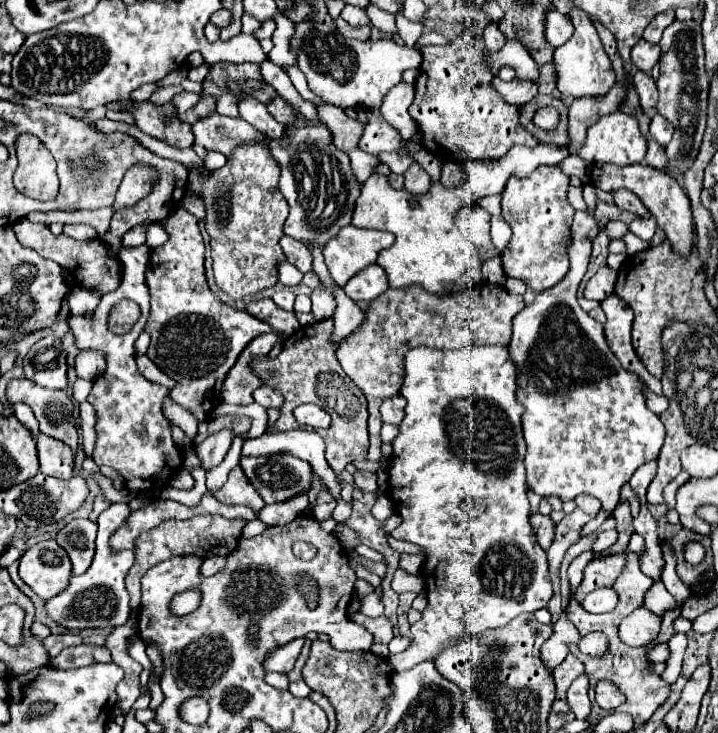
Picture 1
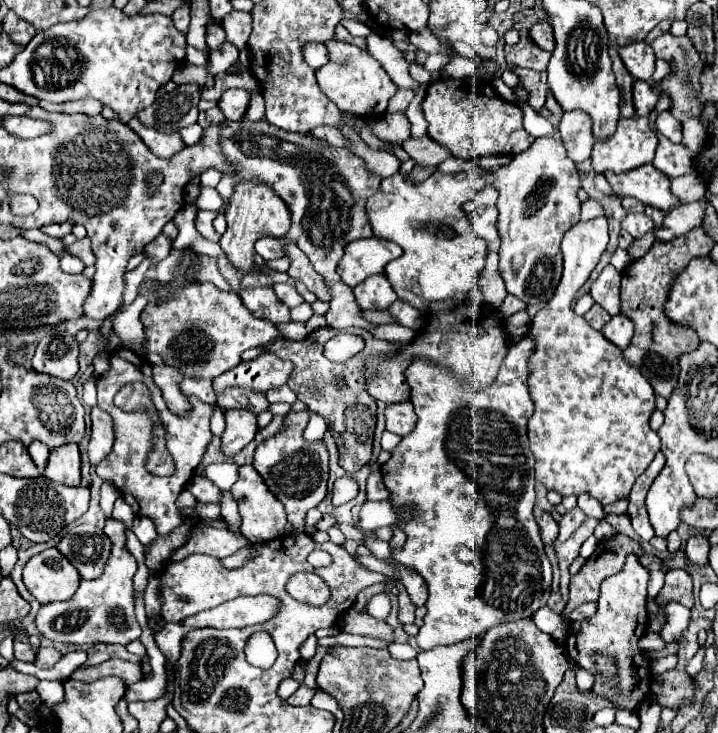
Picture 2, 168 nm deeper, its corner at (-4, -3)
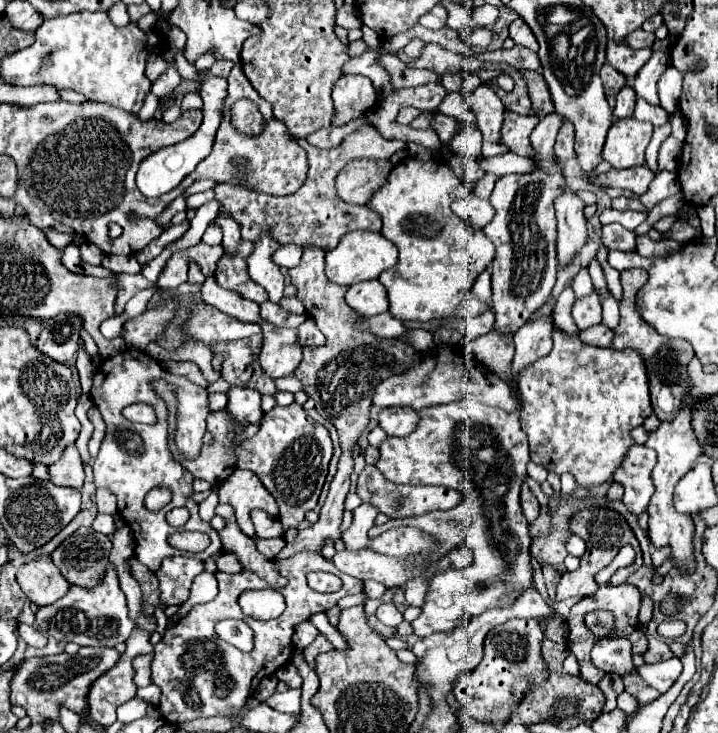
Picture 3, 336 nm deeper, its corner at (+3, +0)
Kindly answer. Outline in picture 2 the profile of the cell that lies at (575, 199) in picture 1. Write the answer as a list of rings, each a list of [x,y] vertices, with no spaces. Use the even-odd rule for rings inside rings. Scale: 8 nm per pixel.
[[[588,199],[588,201],[582,203],[582,219],[584,219],[584,221],[594,219],[594,217],[598,217],[598,215],[604,215],[604,209],[602,209],[602,205],[600,205],[598,201]]]

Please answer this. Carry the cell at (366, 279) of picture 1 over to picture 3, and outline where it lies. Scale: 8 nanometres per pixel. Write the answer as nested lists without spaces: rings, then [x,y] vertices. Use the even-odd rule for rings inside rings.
[[[379,280],[351,284],[345,294],[345,300],[361,316],[375,316],[389,308],[385,286]]]

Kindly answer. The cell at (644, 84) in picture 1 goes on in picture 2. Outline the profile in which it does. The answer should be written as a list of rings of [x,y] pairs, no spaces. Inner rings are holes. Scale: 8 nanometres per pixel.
[[[634,81],[634,109],[636,115],[650,115],[650,111],[654,109],[658,97],[652,91],[652,87],[646,81]]]

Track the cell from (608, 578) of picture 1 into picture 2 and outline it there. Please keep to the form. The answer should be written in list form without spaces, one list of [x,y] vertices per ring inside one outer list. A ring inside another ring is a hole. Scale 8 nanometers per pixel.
[[[622,533],[600,541],[594,551],[596,557],[588,559],[586,565],[570,579],[570,599],[566,605],[566,613],[582,603],[596,601],[600,595],[600,583],[620,571],[626,561],[626,555],[636,551],[642,551],[642,547]]]

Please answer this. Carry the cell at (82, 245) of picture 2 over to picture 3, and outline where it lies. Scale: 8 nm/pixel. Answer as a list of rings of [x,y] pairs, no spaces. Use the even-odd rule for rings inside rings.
[[[83,242],[79,246],[79,252],[81,252],[81,260],[87,262],[87,264],[95,264],[97,266],[103,260],[103,252],[95,244],[91,244],[91,242]]]

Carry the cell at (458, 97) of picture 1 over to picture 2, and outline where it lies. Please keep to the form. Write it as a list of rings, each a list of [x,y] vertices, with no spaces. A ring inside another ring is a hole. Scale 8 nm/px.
[[[442,77],[428,87],[422,109],[424,109],[426,121],[428,121],[428,135],[434,141],[446,145],[452,151],[452,155],[456,155],[460,159],[476,159],[476,157],[482,157],[482,155],[508,155],[508,153],[514,157],[514,155],[526,151],[534,143],[534,137],[530,133],[526,133],[524,127],[522,127],[520,107],[502,101],[498,97],[498,93],[492,89],[492,85],[488,85],[482,79],[474,81],[474,79]]]

